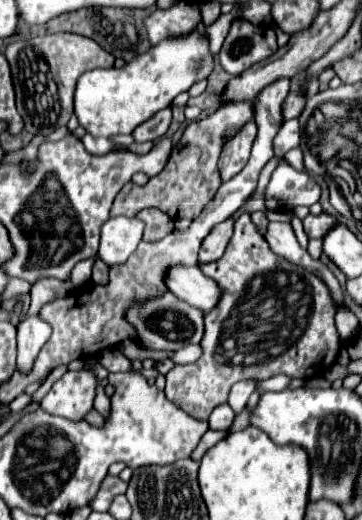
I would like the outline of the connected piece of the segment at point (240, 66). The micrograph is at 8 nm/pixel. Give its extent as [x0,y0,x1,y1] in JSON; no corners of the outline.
[218,20,276,76]

